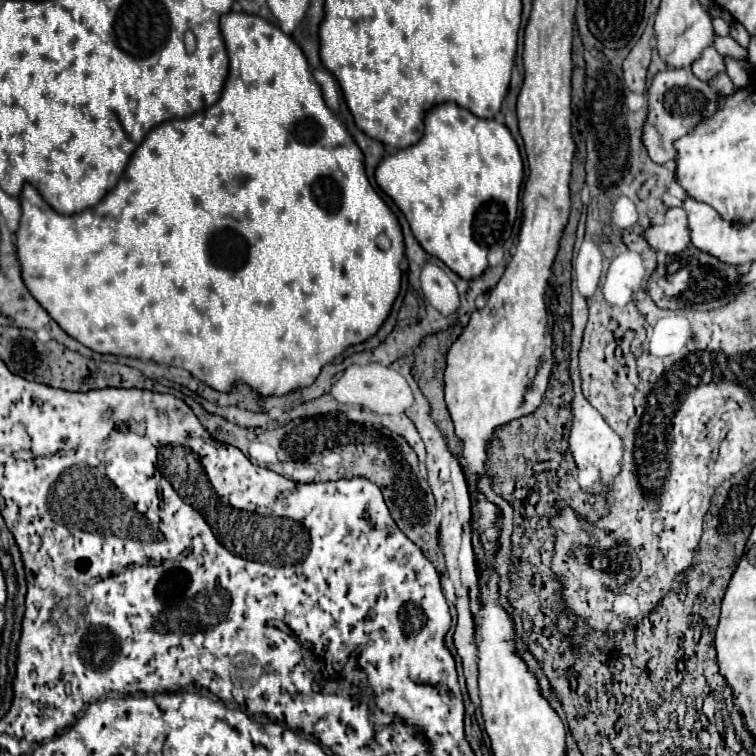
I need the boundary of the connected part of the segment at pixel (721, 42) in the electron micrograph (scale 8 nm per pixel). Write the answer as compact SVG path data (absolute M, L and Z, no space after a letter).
M714 36L714 48L722 54L722 56L732 56L732 58L738 58L738 60L744 60L746 58L746 50L734 42L732 38L722 38L722 36Z

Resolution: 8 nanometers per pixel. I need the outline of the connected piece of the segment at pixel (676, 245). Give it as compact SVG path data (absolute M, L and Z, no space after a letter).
M670 208L664 214L662 224L652 224L642 232L642 238L662 254L680 254L690 246L686 212L682 208Z

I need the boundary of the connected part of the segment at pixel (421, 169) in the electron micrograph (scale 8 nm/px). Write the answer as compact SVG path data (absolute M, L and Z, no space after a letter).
M442 102L432 106L424 114L422 138L408 148L386 154L376 166L374 178L380 190L390 196L394 204L402 210L420 246L428 254L440 258L460 278L474 280L482 276L482 272L488 268L488 248L492 244L502 244L512 232L520 184L524 178L524 164L518 144L506 124L494 118L478 118L470 110L454 102Z

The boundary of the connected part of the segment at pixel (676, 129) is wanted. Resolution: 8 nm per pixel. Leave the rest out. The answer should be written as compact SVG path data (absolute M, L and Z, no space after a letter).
M690 68L658 72L652 78L652 86L648 90L648 118L642 128L642 144L648 150L652 162L664 164L668 160L674 160L674 142L684 134L690 134L704 116L710 116L718 108L720 96L722 94L712 90L706 82L700 82Z

